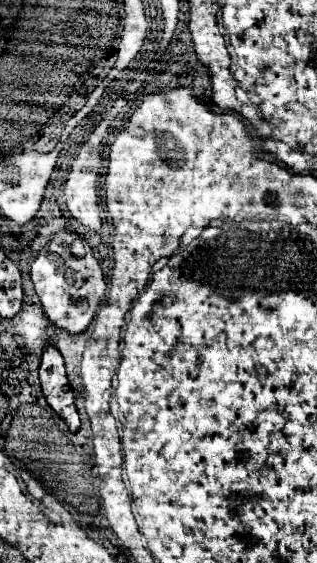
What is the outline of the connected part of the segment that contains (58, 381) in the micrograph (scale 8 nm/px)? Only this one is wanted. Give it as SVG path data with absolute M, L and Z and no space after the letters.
M46 344L44 354L42 354L42 364L40 364L40 384L46 402L54 408L54 412L64 418L68 428L76 432L80 428L80 418L76 412L76 398L74 390L68 384L66 378L66 366L62 360L62 354L52 346Z

